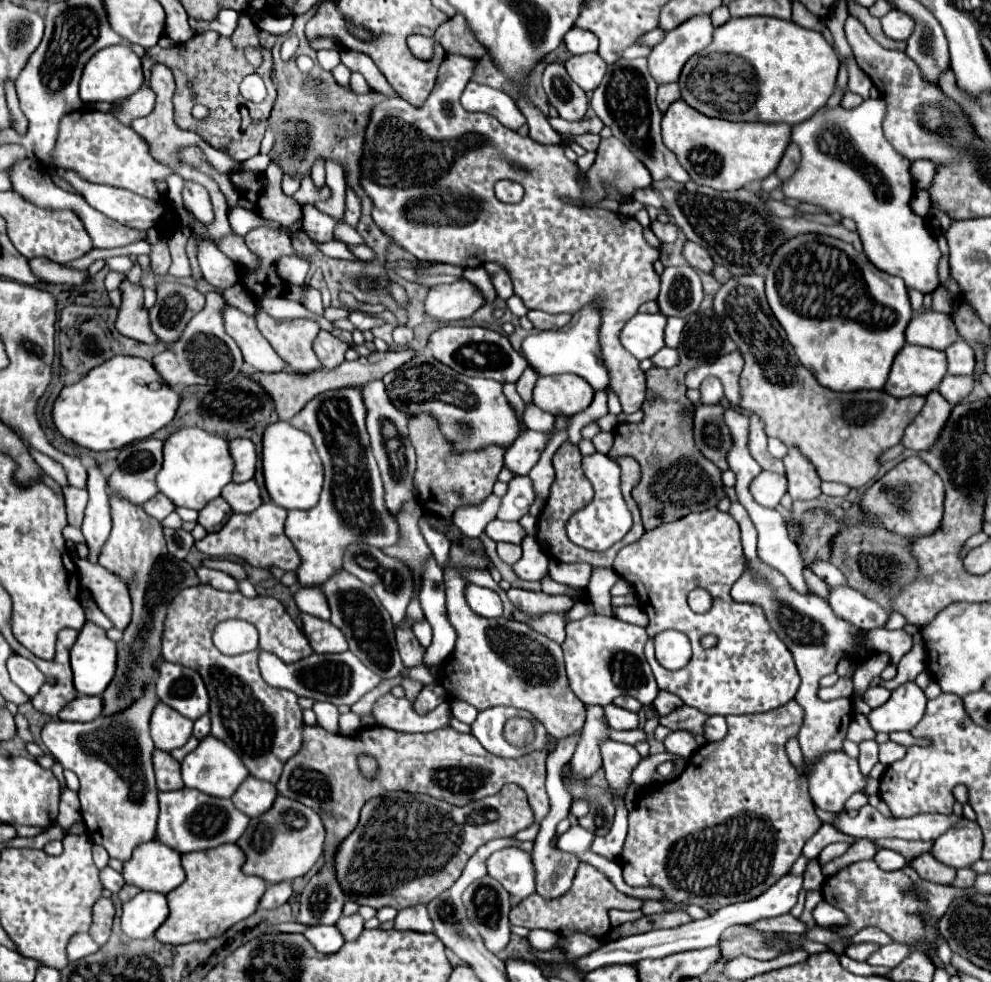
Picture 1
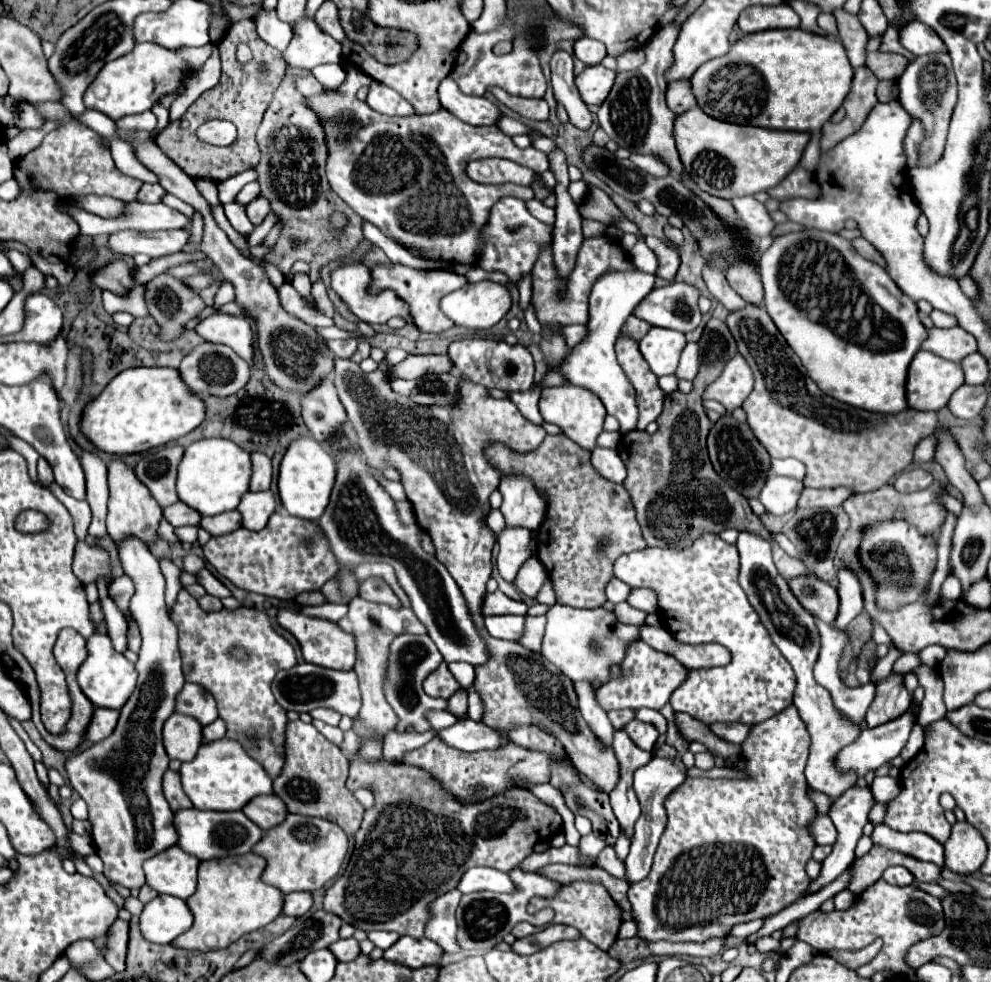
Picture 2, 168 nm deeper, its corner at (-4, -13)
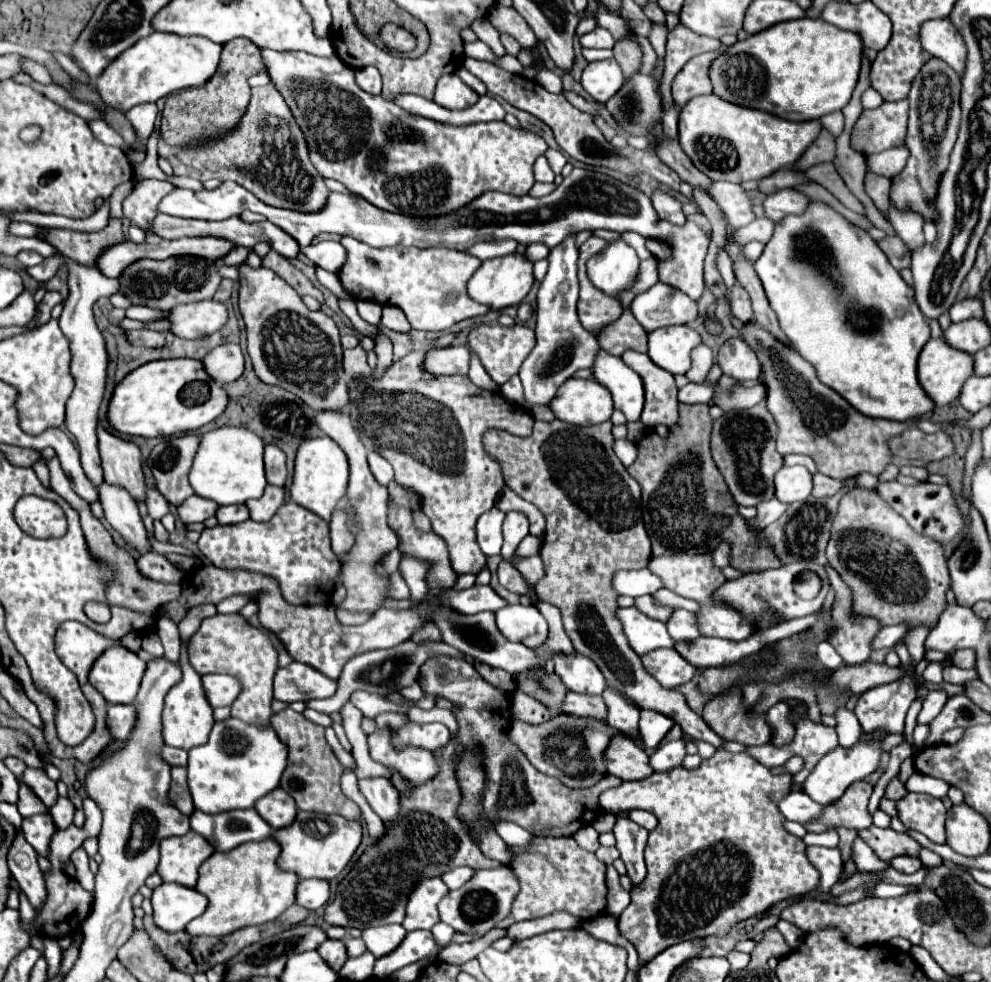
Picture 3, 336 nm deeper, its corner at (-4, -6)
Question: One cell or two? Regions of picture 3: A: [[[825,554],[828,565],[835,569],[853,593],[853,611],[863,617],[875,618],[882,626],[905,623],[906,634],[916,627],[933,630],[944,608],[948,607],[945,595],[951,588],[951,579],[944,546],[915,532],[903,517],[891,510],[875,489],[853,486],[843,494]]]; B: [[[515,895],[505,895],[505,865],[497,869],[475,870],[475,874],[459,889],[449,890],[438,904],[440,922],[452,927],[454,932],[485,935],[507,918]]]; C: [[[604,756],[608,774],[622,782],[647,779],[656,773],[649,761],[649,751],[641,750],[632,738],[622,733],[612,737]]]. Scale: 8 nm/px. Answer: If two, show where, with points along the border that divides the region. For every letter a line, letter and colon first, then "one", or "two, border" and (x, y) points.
A: one
B: one
C: one

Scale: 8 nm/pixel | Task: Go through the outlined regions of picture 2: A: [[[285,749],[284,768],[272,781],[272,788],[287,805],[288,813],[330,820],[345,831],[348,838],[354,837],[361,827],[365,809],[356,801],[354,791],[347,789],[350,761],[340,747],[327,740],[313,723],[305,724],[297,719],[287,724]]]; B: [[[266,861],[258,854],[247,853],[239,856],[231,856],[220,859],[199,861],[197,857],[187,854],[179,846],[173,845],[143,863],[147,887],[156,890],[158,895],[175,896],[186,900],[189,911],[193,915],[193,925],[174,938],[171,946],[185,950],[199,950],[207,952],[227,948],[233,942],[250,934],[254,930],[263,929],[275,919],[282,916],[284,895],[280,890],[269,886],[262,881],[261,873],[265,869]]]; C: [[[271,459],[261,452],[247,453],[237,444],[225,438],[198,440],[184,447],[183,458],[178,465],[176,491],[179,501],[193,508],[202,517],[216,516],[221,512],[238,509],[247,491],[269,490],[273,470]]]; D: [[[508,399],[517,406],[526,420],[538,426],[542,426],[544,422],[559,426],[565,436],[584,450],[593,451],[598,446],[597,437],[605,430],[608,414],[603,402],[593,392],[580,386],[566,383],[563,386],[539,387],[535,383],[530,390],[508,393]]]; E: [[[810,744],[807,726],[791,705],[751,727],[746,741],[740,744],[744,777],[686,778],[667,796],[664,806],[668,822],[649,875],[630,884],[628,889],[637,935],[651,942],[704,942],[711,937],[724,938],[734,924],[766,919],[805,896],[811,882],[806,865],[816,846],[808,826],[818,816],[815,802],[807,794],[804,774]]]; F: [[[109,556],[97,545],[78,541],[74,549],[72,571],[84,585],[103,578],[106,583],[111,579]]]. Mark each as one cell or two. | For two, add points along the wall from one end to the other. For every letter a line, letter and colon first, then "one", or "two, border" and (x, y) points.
A: one
B: two, border (200, 861), (197, 867), (194, 891), (186, 901)
C: two, border (250, 453), (250, 472), (249, 490)
D: two, border (542, 387), (537, 407), (544, 421)
E: one
F: one

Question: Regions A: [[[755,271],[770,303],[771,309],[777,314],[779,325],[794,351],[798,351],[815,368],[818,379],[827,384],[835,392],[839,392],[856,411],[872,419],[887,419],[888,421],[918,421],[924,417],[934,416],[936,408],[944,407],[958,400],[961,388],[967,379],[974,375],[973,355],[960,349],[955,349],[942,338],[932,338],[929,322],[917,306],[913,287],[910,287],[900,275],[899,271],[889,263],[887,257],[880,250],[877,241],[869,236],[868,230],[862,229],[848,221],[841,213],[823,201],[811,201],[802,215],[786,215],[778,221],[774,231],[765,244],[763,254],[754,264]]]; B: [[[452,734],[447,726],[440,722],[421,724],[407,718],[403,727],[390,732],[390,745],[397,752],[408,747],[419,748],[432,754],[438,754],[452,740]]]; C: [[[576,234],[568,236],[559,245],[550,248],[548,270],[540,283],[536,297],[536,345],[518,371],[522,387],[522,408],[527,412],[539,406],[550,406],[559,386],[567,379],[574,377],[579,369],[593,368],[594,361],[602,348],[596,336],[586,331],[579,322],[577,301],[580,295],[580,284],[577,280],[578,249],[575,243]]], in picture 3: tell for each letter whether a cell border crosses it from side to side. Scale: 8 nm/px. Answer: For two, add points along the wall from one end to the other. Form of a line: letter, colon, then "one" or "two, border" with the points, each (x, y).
A: two, border (931, 337), (918, 354), (917, 377), (920, 386), (930, 396), (936, 407)
B: one
C: one

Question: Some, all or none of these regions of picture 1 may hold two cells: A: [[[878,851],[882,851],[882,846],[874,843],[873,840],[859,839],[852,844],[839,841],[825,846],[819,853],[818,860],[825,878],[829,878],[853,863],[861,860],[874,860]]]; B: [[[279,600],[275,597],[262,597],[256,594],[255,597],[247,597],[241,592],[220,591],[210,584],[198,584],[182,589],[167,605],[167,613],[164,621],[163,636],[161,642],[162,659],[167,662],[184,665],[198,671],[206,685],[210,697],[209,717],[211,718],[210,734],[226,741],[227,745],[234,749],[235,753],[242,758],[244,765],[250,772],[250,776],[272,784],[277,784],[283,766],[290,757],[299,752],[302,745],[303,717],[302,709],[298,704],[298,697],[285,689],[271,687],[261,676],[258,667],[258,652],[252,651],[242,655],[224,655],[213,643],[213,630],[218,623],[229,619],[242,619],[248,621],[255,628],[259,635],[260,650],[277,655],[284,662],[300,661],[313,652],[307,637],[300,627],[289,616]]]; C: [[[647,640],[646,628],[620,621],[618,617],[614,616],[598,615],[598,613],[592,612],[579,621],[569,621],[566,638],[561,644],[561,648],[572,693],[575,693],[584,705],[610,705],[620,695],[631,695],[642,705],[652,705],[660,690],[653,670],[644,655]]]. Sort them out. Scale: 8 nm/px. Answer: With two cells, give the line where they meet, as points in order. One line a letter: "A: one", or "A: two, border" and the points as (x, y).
A: two, border (850, 844), (843, 854), (831, 858), (822, 866)
B: one
C: one

